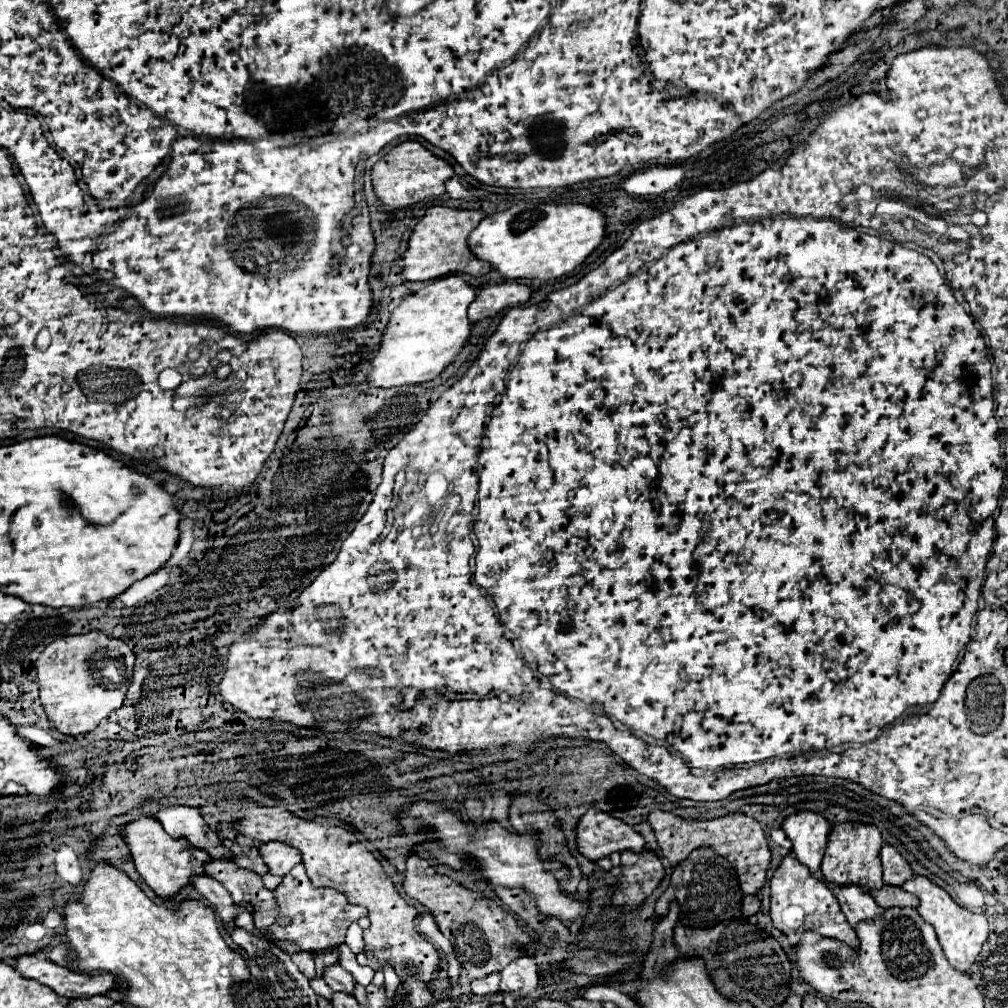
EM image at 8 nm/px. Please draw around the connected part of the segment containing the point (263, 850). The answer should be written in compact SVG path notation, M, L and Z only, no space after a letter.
M268 842L260 846L260 856L268 870L278 876L286 876L296 864L302 862L300 852L292 846L284 846L280 842Z

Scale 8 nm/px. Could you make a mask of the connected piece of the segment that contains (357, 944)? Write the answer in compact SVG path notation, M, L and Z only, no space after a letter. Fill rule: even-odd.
M357 922L352 923L348 928L344 942L348 944L348 948L350 948L354 954L358 954L358 952L364 950L363 930Z

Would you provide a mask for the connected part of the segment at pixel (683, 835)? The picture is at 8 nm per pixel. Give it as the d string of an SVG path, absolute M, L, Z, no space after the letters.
M654 810L648 816L648 824L652 826L656 834L656 840L664 858L668 858L672 864L682 862L696 848L708 846L716 854L728 858L728 862L734 866L738 874L738 882L744 894L758 896L760 890L764 888L766 872L770 868L770 848L760 824L754 818L746 814L728 814L724 818L714 818L714 820L684 820L670 812Z

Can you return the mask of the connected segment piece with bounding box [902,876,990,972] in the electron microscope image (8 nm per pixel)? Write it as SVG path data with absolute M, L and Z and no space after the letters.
M916 876L912 880L908 880L904 886L902 886L906 892L912 892L920 898L920 906L918 906L918 914L924 918L924 922L932 924L936 934L938 934L938 940L942 944L942 950L946 954L946 958L950 960L950 964L960 970L960 972L970 972L972 964L976 962L980 950L982 950L982 944L986 942L988 934L990 934L990 928L988 928L988 920L986 916L982 914L974 914L962 906L958 906L946 890L942 890L940 886L932 884L928 878L924 876Z

